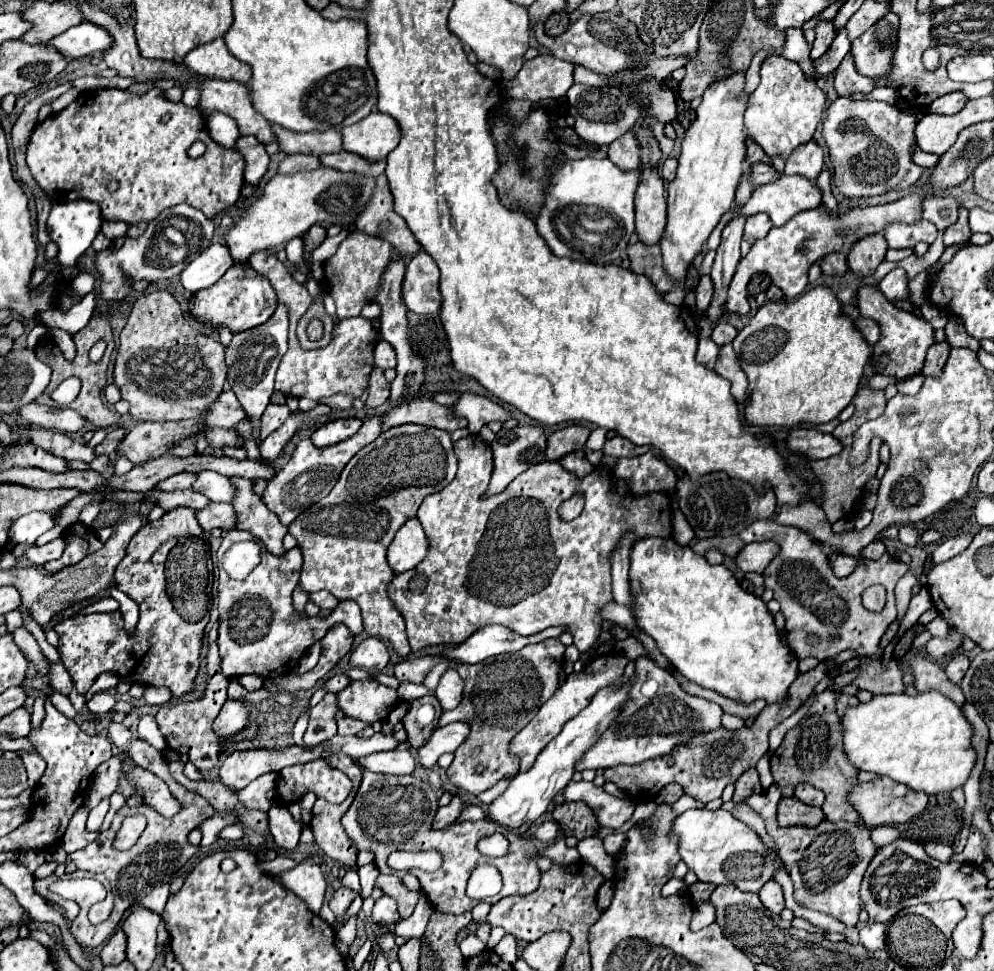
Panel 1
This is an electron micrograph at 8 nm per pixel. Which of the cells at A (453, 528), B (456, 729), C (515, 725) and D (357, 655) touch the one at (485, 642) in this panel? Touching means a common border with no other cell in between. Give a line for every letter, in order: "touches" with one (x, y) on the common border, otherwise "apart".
A: touches (511, 630)
B: apart
C: touches (508, 652)
D: apart

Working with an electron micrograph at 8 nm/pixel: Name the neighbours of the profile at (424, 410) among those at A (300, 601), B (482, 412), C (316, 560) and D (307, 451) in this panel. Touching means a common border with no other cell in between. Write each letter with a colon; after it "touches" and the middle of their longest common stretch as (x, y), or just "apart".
A: apart
B: touches (460, 416)
C: touches (420, 425)
D: touches (381, 422)

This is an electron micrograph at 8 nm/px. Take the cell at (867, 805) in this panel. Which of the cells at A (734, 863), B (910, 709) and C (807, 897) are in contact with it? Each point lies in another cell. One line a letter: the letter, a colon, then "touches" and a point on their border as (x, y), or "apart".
A: apart
B: touches (905, 784)
C: touches (866, 826)

